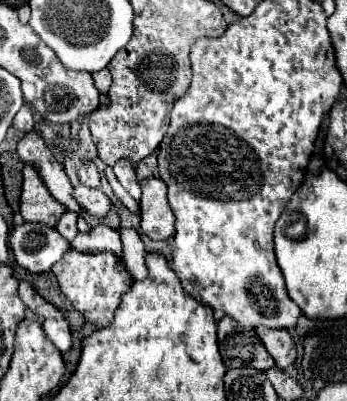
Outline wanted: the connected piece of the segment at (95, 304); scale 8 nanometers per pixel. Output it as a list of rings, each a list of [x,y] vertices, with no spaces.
[[[68,250],[64,254],[64,258],[52,266],[52,272],[60,284],[60,290],[66,294],[66,298],[72,302],[72,306],[96,328],[110,326],[110,322],[114,318],[114,310],[118,308],[122,294],[134,282],[134,278],[128,274],[126,266],[122,266],[122,260],[110,252],[84,254],[84,252]]]

